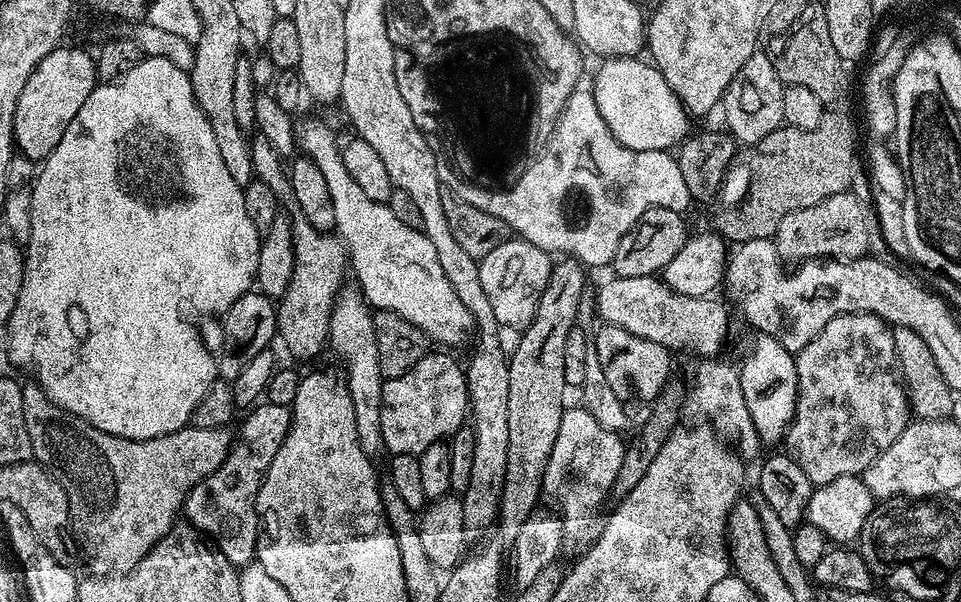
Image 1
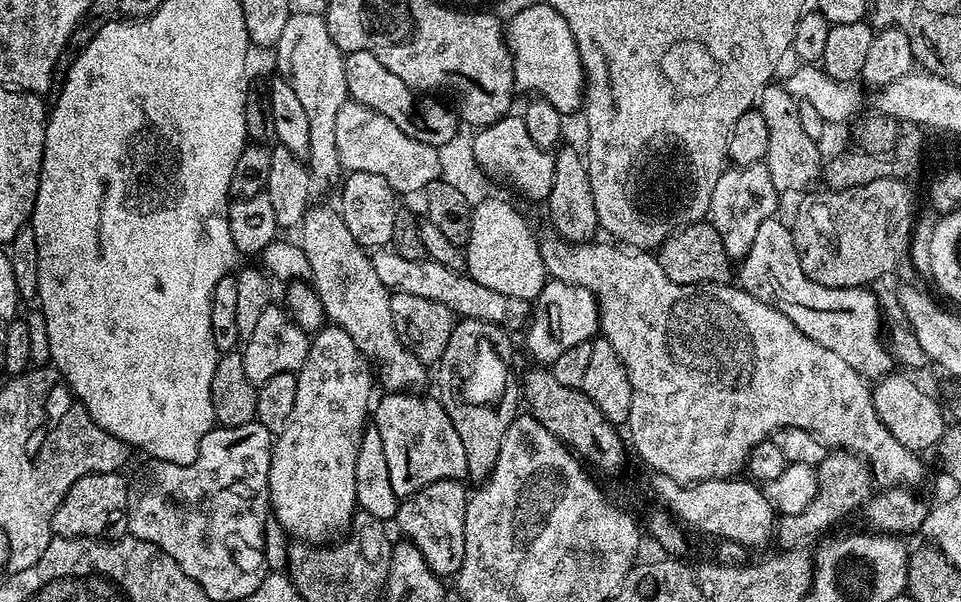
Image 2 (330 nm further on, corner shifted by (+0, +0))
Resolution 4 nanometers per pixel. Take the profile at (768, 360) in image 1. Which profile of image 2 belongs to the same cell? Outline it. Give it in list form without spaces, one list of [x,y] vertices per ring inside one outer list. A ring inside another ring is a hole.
[[[767,163],[751,164],[745,168],[725,167],[724,173],[714,185],[708,216],[714,230],[718,230],[718,234],[722,238],[722,246],[726,246],[726,254],[732,261],[743,260],[744,255],[750,250],[750,246],[754,246],[758,226],[762,226],[762,222],[771,220],[777,215],[776,199],[778,199],[778,193],[770,178]]]

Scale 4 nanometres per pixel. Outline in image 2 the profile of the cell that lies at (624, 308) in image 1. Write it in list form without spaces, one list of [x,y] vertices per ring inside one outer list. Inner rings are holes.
[[[390,248],[377,249],[371,257],[376,275],[389,291],[427,298],[446,306],[457,317],[465,320],[490,322],[505,330],[523,329],[530,319],[531,301],[501,294],[488,286],[483,286],[482,283],[473,279],[467,273],[449,270],[441,263],[427,258],[422,260],[403,258]]]

